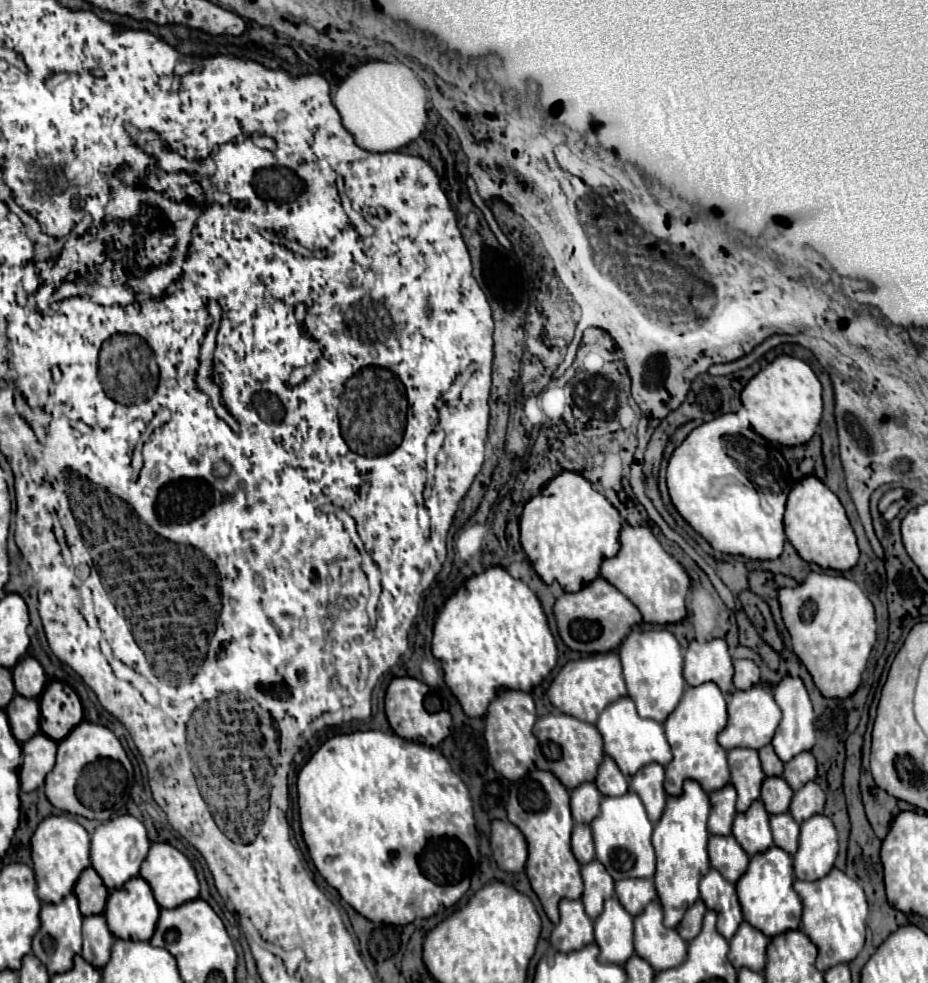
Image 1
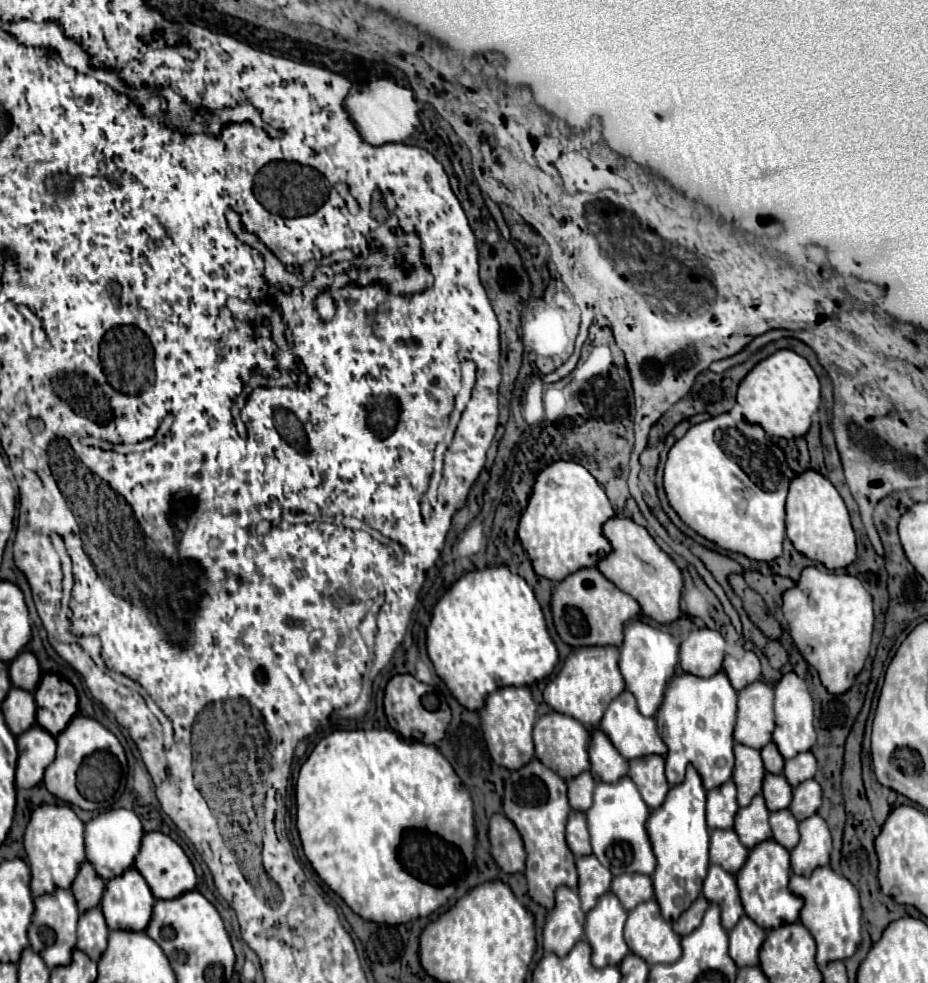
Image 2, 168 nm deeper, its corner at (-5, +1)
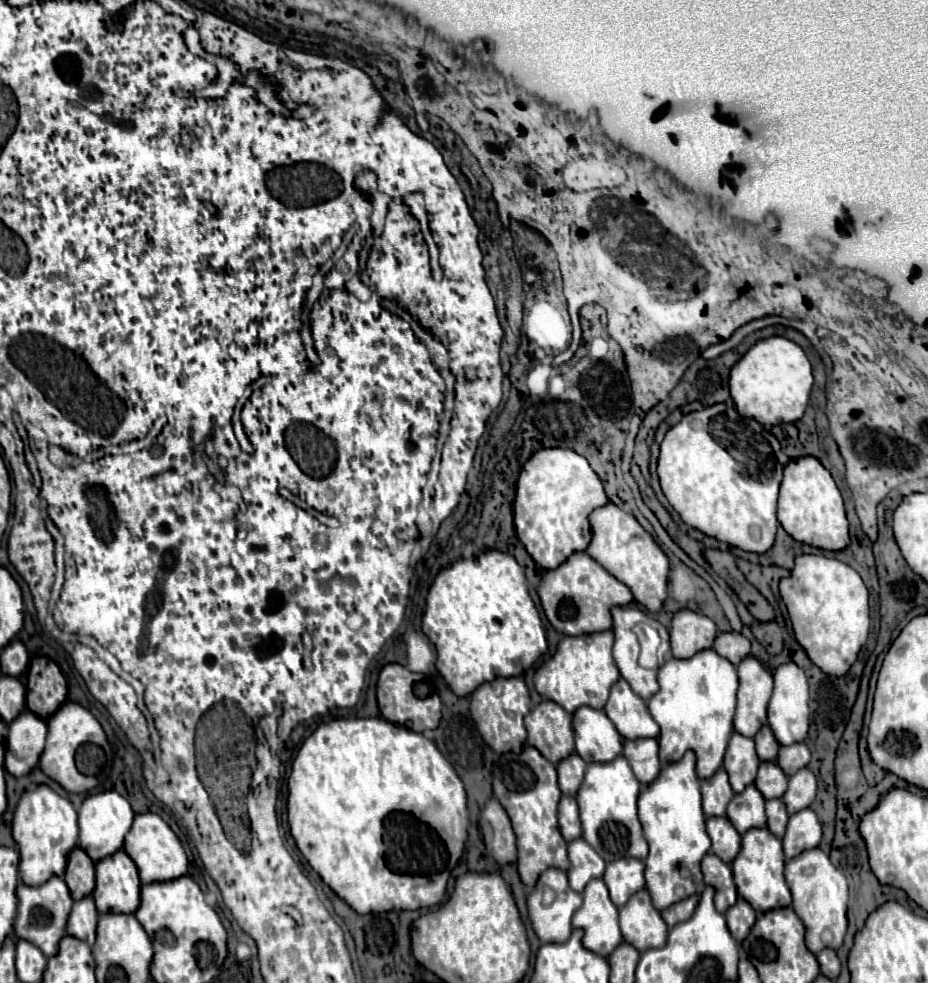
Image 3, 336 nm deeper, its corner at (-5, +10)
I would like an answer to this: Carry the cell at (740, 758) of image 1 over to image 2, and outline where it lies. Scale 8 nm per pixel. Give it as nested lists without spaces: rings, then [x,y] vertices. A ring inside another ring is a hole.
[[[737,743],[735,745],[735,771],[733,781],[737,785],[737,803],[747,807],[755,795],[761,793],[765,769],[757,749]]]

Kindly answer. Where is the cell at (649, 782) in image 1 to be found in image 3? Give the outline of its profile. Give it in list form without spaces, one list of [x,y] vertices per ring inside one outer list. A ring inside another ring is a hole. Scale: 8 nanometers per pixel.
[[[635,738],[635,740],[623,740],[623,756],[631,760],[633,774],[637,780],[647,786],[651,784],[661,766],[659,766],[659,756],[657,756],[657,740],[655,738]]]

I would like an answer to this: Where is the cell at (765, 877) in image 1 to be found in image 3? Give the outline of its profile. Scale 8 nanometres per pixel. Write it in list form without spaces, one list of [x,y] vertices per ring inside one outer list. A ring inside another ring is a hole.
[[[753,828],[751,832],[743,834],[739,856],[731,862],[735,886],[739,888],[739,896],[747,900],[757,914],[763,914],[773,908],[783,908],[791,904],[791,892],[783,878],[783,846],[777,836],[773,836],[767,828]]]

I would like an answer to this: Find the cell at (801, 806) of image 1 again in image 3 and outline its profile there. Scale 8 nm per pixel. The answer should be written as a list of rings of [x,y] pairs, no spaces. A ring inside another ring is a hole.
[[[801,768],[795,776],[789,776],[789,788],[783,794],[787,814],[795,814],[807,808],[815,800],[815,792],[817,780],[809,768]]]

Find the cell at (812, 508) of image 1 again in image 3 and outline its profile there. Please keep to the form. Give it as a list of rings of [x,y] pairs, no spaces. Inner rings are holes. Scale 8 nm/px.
[[[813,456],[795,458],[785,464],[777,518],[785,532],[797,542],[805,542],[821,550],[843,550],[849,544],[849,522],[841,492],[831,474]]]

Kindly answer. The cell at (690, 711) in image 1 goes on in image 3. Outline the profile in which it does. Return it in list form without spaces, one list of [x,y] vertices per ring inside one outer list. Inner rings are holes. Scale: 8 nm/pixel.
[[[703,650],[697,652],[691,658],[677,660],[669,656],[665,664],[659,668],[659,692],[649,698],[647,706],[653,716],[653,720],[659,724],[659,760],[675,762],[679,760],[687,750],[693,750],[697,756],[697,776],[701,780],[711,778],[717,768],[723,764],[723,756],[727,750],[727,742],[733,734],[733,714],[735,714],[735,694],[737,694],[739,678],[737,670],[729,660],[723,660],[715,650]]]

